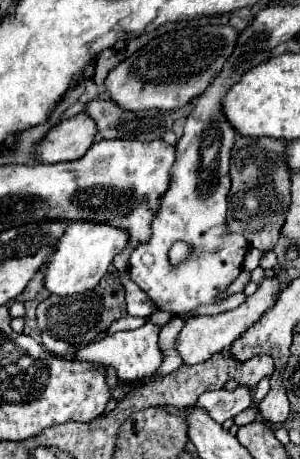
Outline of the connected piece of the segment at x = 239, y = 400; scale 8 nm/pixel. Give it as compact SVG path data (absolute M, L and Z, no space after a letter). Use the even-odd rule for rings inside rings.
M239 387L235 391L225 391L225 389L219 389L219 391L209 391L209 393L203 393L195 407L197 409L203 409L209 413L211 419L215 419L217 423L223 423L227 419L233 419L237 413L249 409L253 403L251 399L251 391L247 387Z

